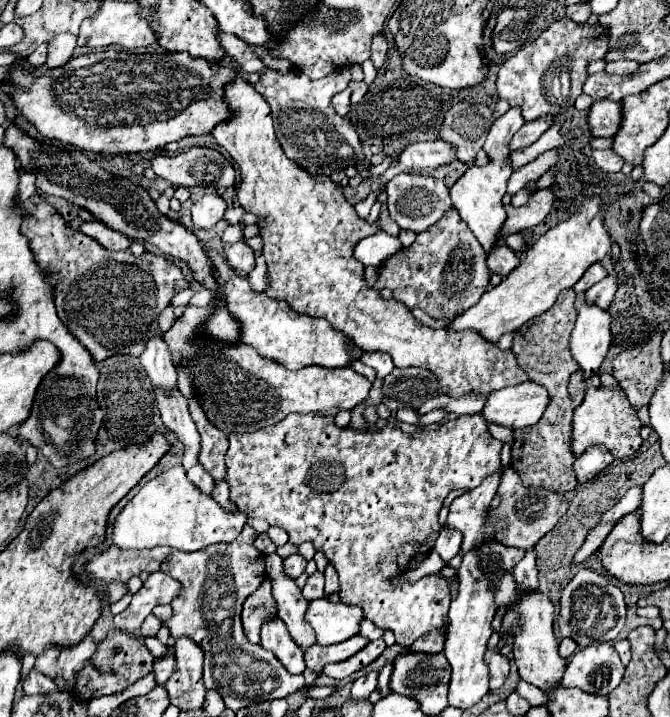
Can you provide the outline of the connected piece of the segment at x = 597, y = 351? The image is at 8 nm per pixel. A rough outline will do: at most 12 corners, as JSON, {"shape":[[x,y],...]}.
{"shape":[[576,297],[572,357],[594,375],[610,347],[612,317]]}

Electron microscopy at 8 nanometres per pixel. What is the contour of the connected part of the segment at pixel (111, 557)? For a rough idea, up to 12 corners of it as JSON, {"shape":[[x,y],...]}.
{"shape":[[110,547],[88,573],[96,581],[128,581],[160,571],[170,547]]}

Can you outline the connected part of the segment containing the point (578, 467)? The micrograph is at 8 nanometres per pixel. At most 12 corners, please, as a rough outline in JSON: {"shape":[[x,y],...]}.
{"shape":[[588,447],[574,463],[586,483],[614,461],[604,447]]}

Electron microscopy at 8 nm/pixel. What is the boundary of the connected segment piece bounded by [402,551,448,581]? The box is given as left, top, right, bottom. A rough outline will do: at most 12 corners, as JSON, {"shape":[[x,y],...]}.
{"shape":[[436,551],[418,569],[404,573],[404,581],[440,573],[448,563]]}

